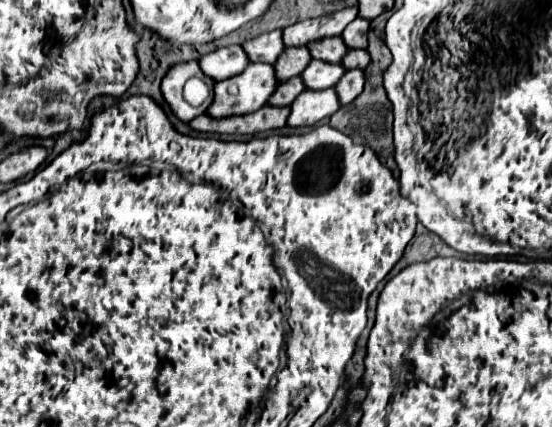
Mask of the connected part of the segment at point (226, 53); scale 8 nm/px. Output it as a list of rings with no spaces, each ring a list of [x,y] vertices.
[[[241,46],[219,48],[219,50],[199,58],[199,66],[201,66],[203,74],[207,74],[213,80],[231,78],[231,76],[239,74],[241,70],[245,70],[247,64],[249,64],[249,60]]]

